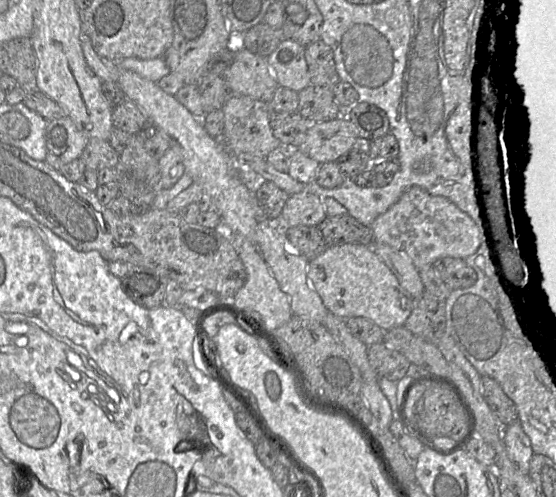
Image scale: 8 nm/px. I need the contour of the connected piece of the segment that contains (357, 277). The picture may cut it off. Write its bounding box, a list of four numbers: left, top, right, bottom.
[308,246,417,331]

